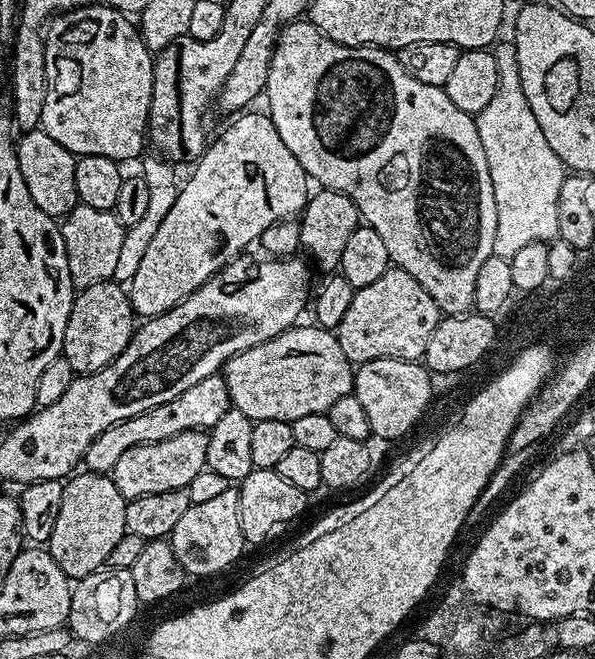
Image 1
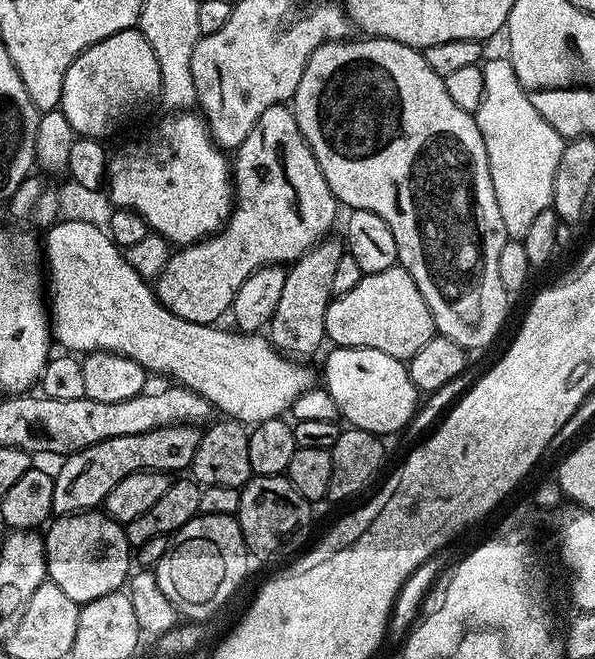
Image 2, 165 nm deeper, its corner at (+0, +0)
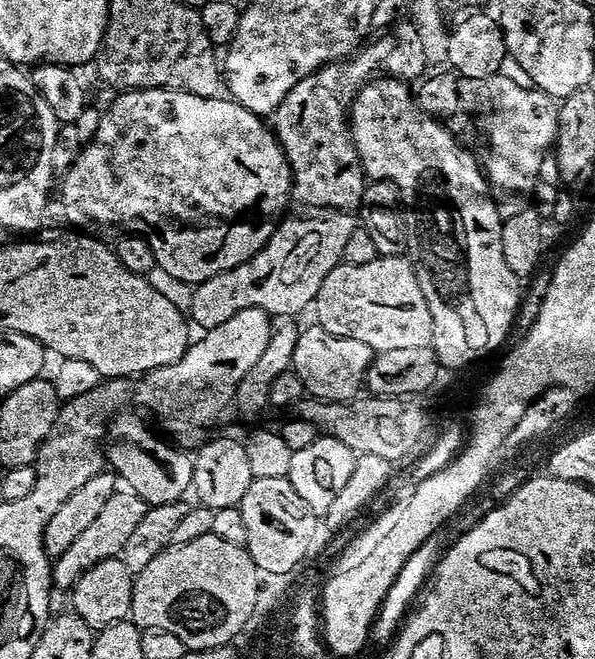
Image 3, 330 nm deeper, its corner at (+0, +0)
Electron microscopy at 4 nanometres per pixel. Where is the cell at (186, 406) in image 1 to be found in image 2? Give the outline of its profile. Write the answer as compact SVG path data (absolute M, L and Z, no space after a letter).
M172 424L128 437L112 437L96 445L69 455L64 465L54 472L54 502L52 511L57 517L70 516L73 512L96 510L105 498L126 478L135 472L166 472L180 474L191 469L192 459L198 450L201 429L191 424Z

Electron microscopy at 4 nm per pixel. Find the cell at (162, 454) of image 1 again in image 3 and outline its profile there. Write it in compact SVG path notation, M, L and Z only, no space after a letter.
M117 490L109 494L106 506L102 506L102 511L96 515L94 522L90 522L90 526L86 526L86 530L82 530L82 534L78 534L74 542L70 542L70 546L61 556L55 557L52 569L55 587L71 589L86 569L92 568L100 560L119 557L126 546L126 538L130 538L130 533L137 528L138 522L142 522L148 507L149 505L144 503L144 499L137 492Z

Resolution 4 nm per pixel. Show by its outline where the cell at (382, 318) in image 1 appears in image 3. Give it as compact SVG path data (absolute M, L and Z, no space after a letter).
M376 255L370 262L349 264L341 262L322 278L322 286L314 301L316 308L315 323L321 328L330 330L330 334L342 338L358 338L360 344L367 346L373 353L388 350L413 349L426 347L432 343L432 319L430 306L426 306L426 294L418 286L416 266L407 255Z

